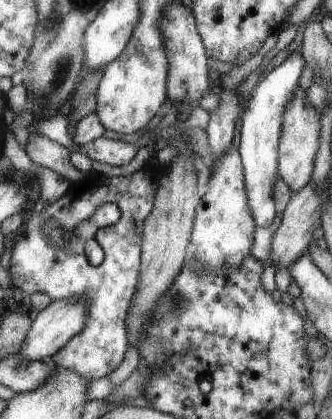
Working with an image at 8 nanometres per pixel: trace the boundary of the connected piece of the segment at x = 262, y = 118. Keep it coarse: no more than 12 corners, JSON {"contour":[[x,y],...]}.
{"contour":[[296,48],[259,80],[241,114],[240,159],[252,217],[275,216],[273,185]]}

